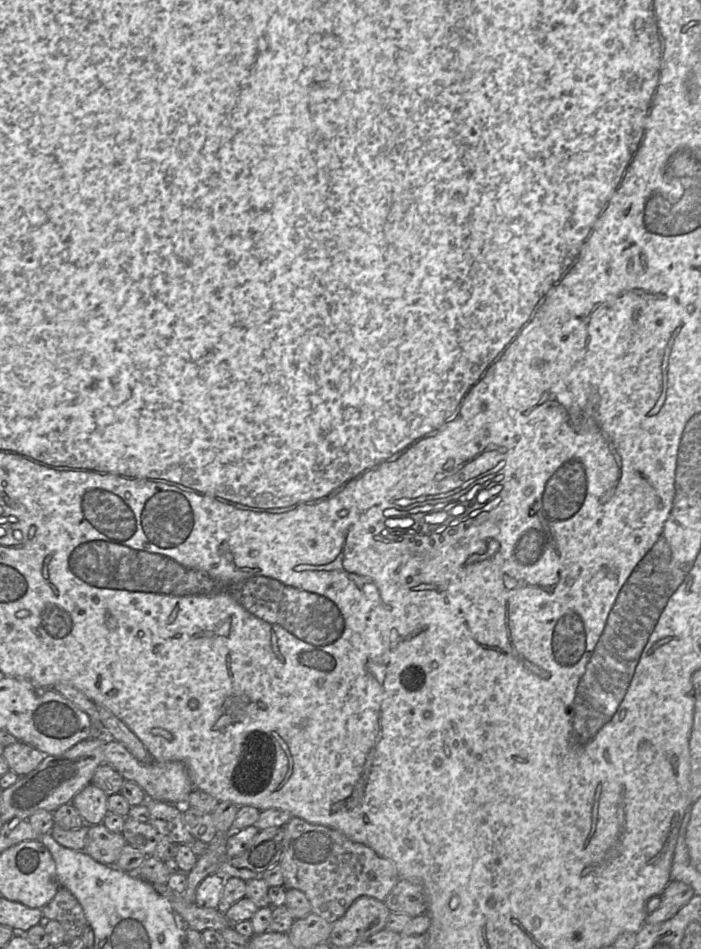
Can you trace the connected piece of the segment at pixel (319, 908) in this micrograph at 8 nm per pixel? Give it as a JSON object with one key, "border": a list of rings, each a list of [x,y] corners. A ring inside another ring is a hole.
{"border":[[[291,817],[284,826],[284,846],[279,861],[284,876],[283,887],[304,892],[312,912],[330,923],[342,917],[361,896],[384,901],[400,879],[394,862],[335,829],[299,817]]]}

